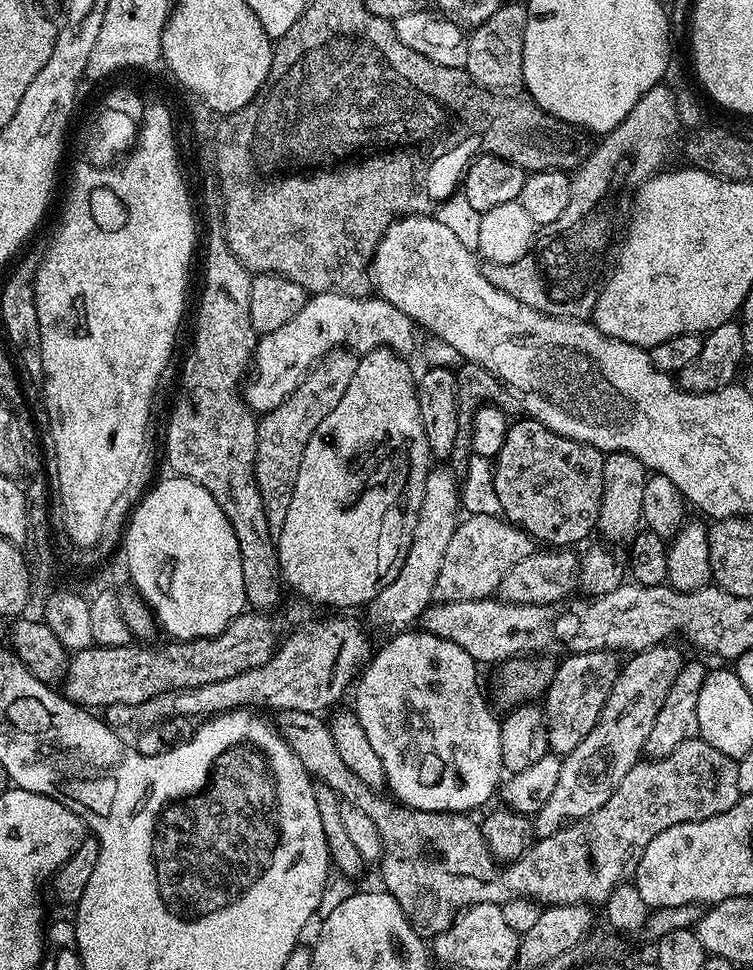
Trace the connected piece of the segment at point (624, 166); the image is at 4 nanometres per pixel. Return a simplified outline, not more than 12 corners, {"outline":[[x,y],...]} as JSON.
{"outline":[[655,84],[571,173],[562,218],[490,286],[591,317],[636,191],[682,134]]}

